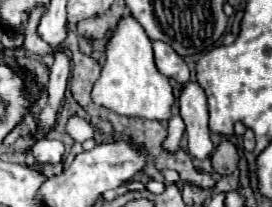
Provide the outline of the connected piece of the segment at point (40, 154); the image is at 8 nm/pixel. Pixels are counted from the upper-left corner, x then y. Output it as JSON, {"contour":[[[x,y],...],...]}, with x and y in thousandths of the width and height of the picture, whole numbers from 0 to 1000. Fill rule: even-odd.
{"contour":[[[154,671],[118,710],[118,749],[140,787],[213,797],[228,787],[228,758],[235,758],[235,700],[199,671]]]}

